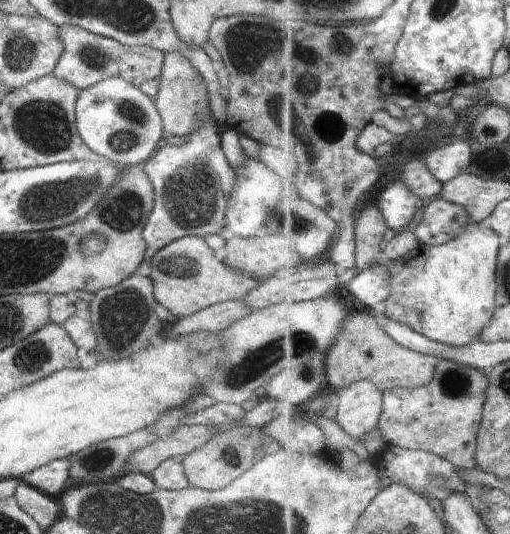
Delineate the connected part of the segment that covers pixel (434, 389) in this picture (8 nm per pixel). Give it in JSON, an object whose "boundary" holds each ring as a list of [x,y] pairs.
{"boundary":[[[442,360],[434,381],[428,385],[416,389],[394,388],[384,393],[379,432],[387,444],[438,454],[462,470],[480,468],[476,454],[488,402],[488,376],[487,371]]]}

